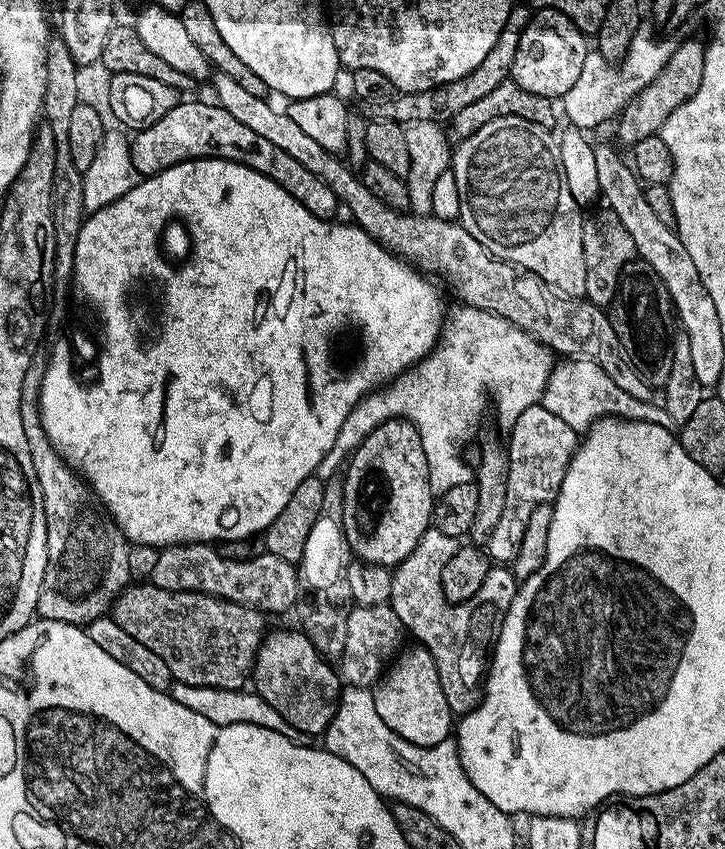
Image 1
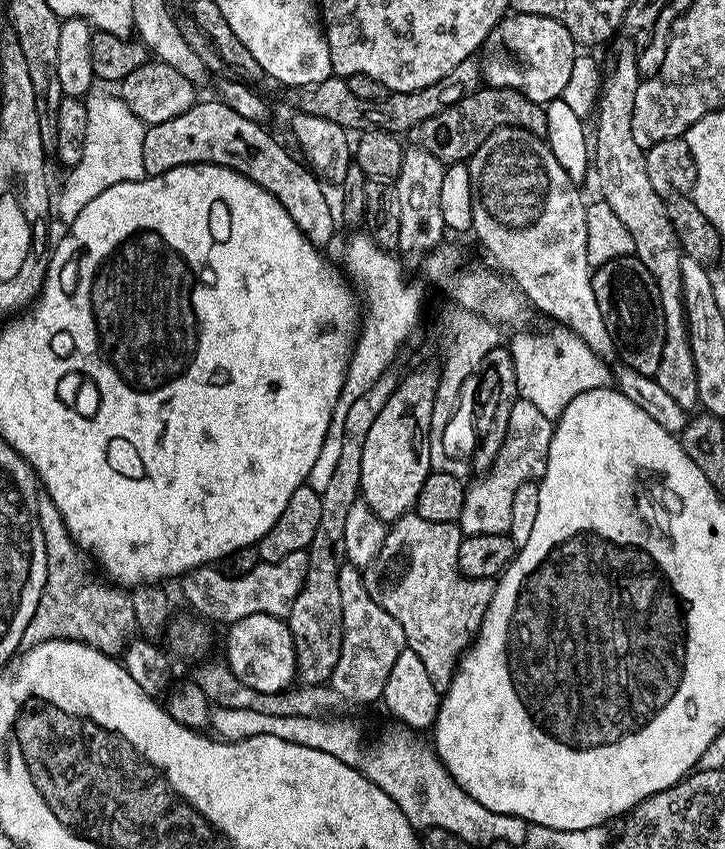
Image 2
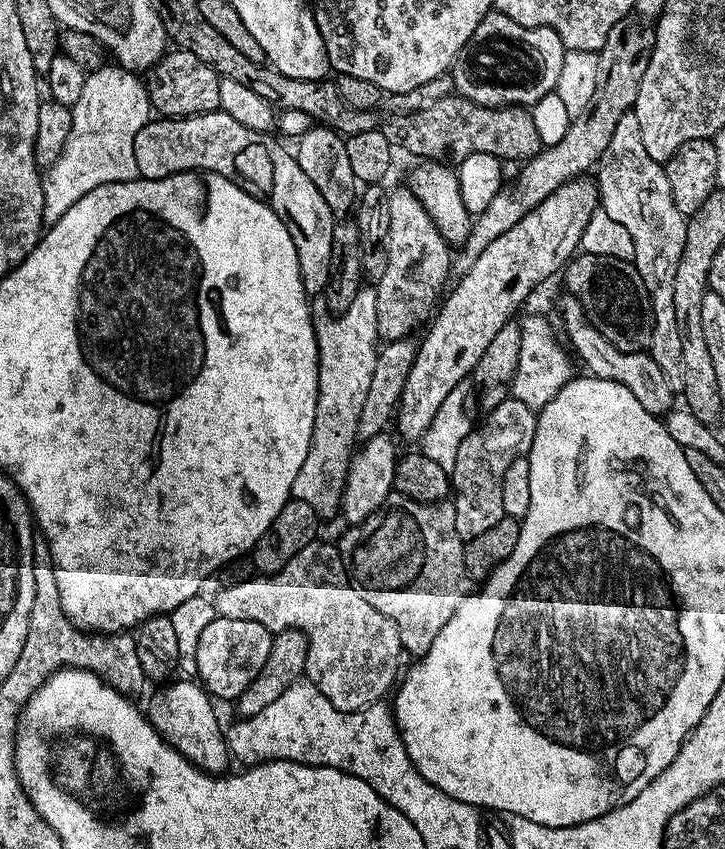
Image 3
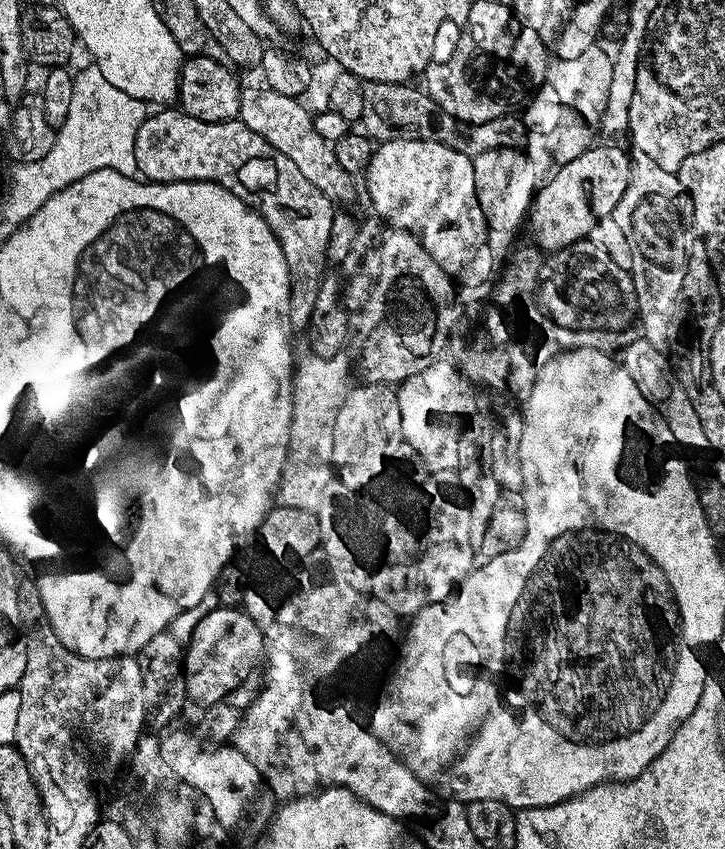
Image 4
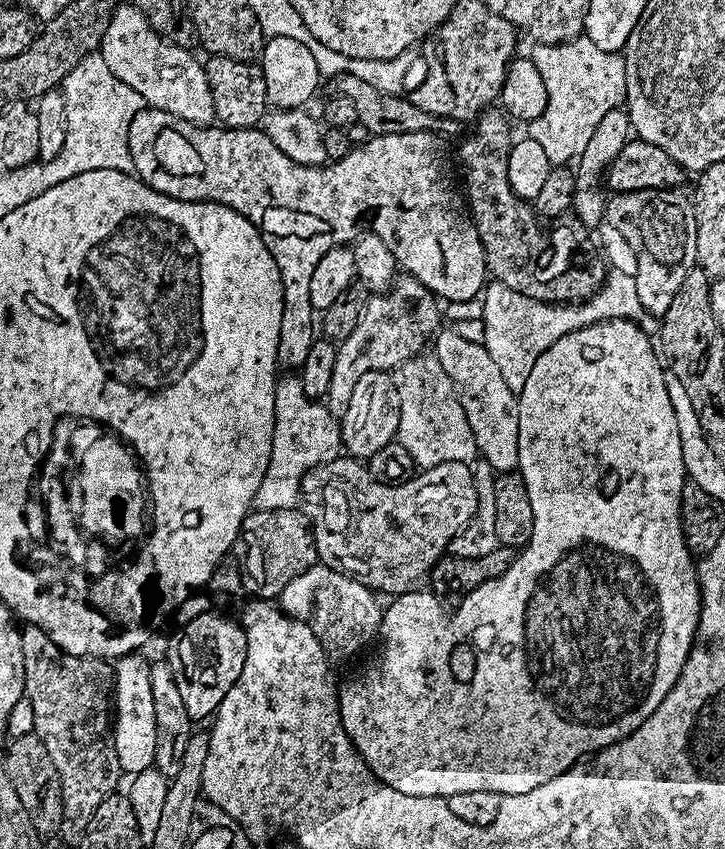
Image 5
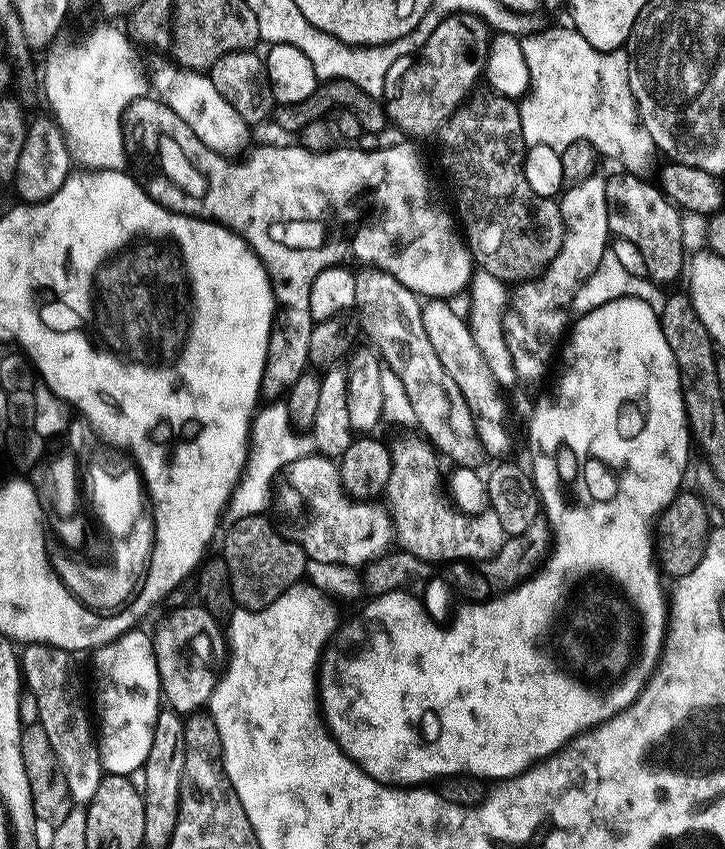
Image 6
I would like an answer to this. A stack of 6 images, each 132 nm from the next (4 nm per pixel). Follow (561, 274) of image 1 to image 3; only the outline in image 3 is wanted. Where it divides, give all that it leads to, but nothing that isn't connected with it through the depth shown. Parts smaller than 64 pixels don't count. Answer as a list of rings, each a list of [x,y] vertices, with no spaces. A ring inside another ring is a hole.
[[[565,295],[563,299],[564,301],[560,304],[560,320],[564,323],[565,330],[568,331],[568,338],[573,346],[571,349],[574,352],[576,350],[580,355],[581,362],[588,367],[585,369],[593,376],[603,380],[613,380],[626,386],[626,390],[630,390],[630,394],[634,394],[634,398],[641,400],[653,416],[660,418],[671,412],[674,407],[674,401],[672,401],[674,386],[666,378],[666,374],[662,374],[662,370],[658,370],[658,362],[654,362],[651,354],[648,352],[623,352],[621,348],[615,348],[611,340],[588,321],[582,306],[573,296]]]

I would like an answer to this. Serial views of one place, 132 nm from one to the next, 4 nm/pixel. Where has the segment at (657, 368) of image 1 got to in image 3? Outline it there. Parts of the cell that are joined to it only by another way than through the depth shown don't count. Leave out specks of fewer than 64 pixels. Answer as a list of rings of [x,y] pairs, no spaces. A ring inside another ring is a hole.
[[[580,252],[568,261],[562,279],[568,287],[567,295],[580,303],[588,321],[599,328],[615,348],[623,352],[648,352],[652,303],[646,282],[642,282],[642,274],[638,274],[633,261]]]

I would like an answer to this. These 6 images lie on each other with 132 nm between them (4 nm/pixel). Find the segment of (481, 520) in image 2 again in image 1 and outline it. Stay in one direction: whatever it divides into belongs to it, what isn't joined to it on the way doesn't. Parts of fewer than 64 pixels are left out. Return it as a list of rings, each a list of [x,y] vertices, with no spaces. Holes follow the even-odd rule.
[[[541,403],[530,406],[530,410],[522,410],[522,414],[518,414],[510,426],[510,432],[512,437],[506,440],[509,458],[506,506],[486,545],[489,557],[500,566],[511,565],[512,559],[518,554],[530,514],[534,514],[538,506],[551,504],[555,500],[578,443],[578,433],[557,415],[550,414]]]

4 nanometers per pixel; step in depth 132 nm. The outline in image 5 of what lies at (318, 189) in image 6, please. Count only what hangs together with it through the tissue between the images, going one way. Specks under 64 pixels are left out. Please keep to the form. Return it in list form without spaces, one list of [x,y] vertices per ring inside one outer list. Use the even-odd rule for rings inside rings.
[[[151,106],[134,114],[134,122],[130,122],[128,131],[135,175],[154,191],[195,204],[225,204],[245,216],[260,231],[266,250],[270,250],[278,266],[284,291],[280,341],[276,347],[277,365],[284,370],[299,370],[306,362],[306,354],[310,354],[314,339],[310,277],[314,275],[314,266],[318,266],[320,259],[330,250],[351,245],[361,231],[360,220],[367,216],[380,216],[378,234],[382,242],[386,242],[390,254],[394,254],[397,265],[407,275],[422,282],[433,296],[441,301],[472,300],[479,294],[486,281],[482,242],[471,215],[461,205],[460,209],[452,204],[444,172],[440,169],[440,144],[436,139],[430,132],[416,132],[412,136],[373,136],[370,142],[353,147],[344,160],[331,161],[327,166],[313,166],[286,158],[286,154],[282,154],[282,150],[278,150],[259,127],[187,124],[182,118]]]

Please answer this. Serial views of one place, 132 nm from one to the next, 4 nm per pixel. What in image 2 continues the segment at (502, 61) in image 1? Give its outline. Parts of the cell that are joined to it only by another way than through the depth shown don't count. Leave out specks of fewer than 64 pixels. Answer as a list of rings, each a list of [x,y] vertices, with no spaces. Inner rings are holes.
[[[469,58],[454,66],[446,78],[438,78],[430,86],[422,90],[413,92],[389,92],[382,102],[366,102],[362,98],[357,98],[350,91],[347,79],[335,74],[327,76],[322,82],[317,84],[305,84],[297,87],[292,96],[296,103],[296,112],[306,114],[318,114],[318,118],[326,118],[328,122],[334,122],[346,130],[367,130],[377,128],[383,132],[395,132],[397,134],[407,134],[418,122],[426,122],[426,118],[434,118],[442,110],[457,104],[464,96],[473,96],[477,88],[481,87],[482,77],[480,74],[479,59]]]

